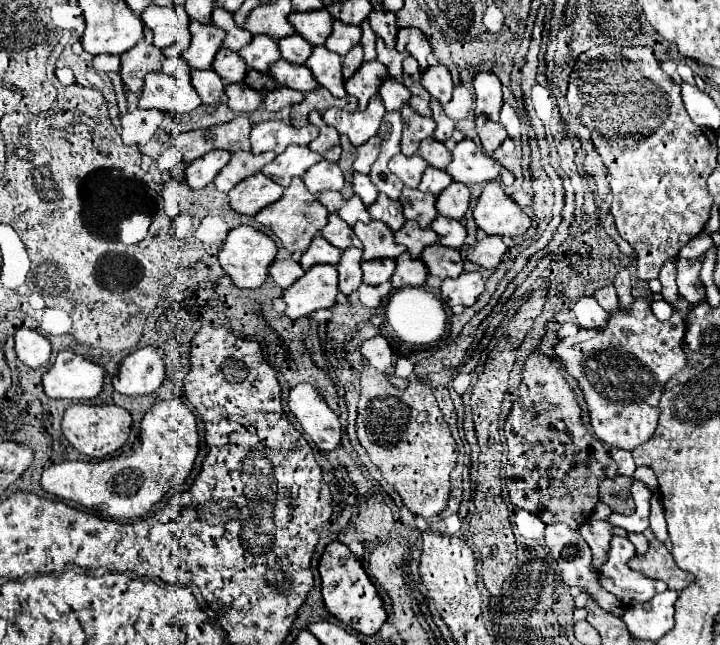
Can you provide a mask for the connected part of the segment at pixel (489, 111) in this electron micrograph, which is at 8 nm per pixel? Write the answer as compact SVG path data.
M480 71L474 77L476 115L486 115L490 121L498 121L502 107L502 83L492 71Z

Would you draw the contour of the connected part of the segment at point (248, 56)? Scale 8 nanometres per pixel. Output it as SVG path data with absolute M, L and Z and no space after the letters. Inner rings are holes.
M256 35L246 47L240 49L240 55L246 61L248 69L268 73L268 67L276 63L276 59L280 59L280 49L272 37Z

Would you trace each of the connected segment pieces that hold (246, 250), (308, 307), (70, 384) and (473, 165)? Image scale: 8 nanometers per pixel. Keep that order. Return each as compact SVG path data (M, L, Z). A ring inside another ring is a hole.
M240 225L236 229L232 229L218 253L218 261L222 265L222 269L232 277L234 285L240 289L258 289L266 277L268 277L268 269L272 265L272 261L276 259L276 241L254 227L248 225Z
M318 263L308 269L304 277L292 283L282 299L286 303L286 315L290 319L300 319L318 309L332 309L338 295L338 273L334 265Z
M60 351L54 365L44 373L42 385L50 399L94 399L104 385L104 367L74 353Z
M468 137L456 143L452 157L454 159L446 167L446 171L452 175L454 181L460 181L464 185L498 181L506 187L514 183L514 175L498 161L494 161L490 155L486 155L480 147L476 147L476 143Z

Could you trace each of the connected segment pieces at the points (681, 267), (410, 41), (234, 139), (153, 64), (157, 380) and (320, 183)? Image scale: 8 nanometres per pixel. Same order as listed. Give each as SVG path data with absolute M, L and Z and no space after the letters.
M678 259L676 261L676 283L678 293L688 299L688 303L698 303L704 299L704 287L700 285L700 261L698 259Z
M404 27L398 31L398 45L406 45L406 51L420 63L422 73L428 69L428 55L432 53L432 45L428 37L416 27Z
M242 115L224 125L180 133L176 137L176 147L180 149L182 159L186 163L192 163L194 159L206 155L212 149L226 149L230 153L250 151L250 141L248 141L250 129L252 129L250 119Z
M146 27L144 29L144 39L140 43L136 43L130 51L126 51L120 59L122 59L120 77L122 77L124 85L132 93L140 93L142 87L144 87L146 73L160 71L166 57L158 47L154 47L152 31L148 31L148 27Z
M148 345L120 363L112 385L124 395L146 395L154 393L162 385L164 377L164 355L156 345Z
M322 159L314 167L310 167L302 175L302 181L304 181L304 185L308 187L308 191L312 195L316 195L316 193L320 193L324 189L340 191L344 187L344 175L342 175L338 163L330 163L326 159Z

